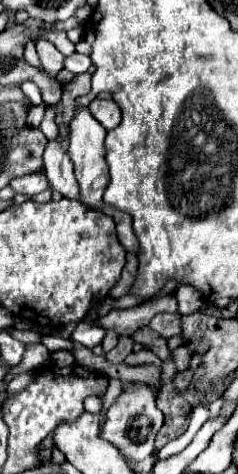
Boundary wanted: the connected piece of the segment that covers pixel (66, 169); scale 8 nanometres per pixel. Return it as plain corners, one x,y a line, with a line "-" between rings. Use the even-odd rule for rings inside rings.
57,141
47,143
43,161
45,161
45,173
51,183
51,189
59,191
67,199
81,201
79,199
79,183
73,175
73,163

